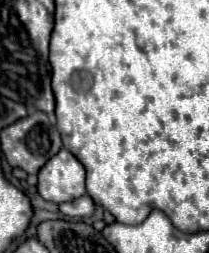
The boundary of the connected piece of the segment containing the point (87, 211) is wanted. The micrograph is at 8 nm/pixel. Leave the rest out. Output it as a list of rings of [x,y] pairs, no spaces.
[[[82,195],[76,201],[70,203],[62,203],[60,211],[68,217],[92,217],[96,213],[96,203],[90,195]]]

